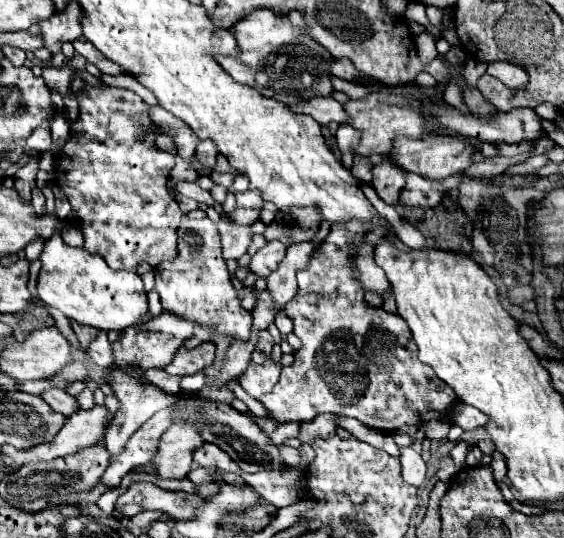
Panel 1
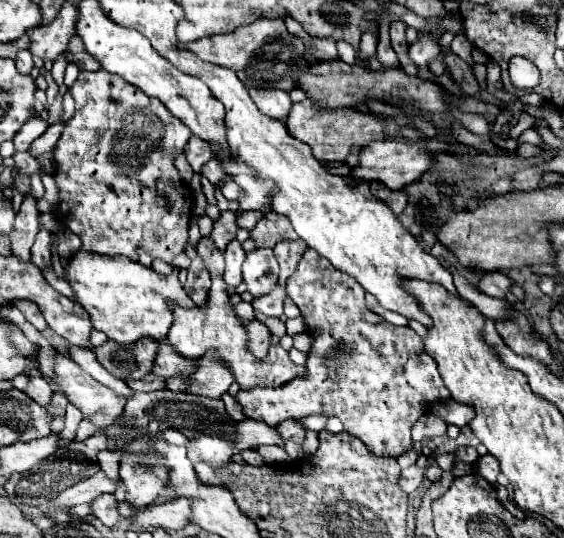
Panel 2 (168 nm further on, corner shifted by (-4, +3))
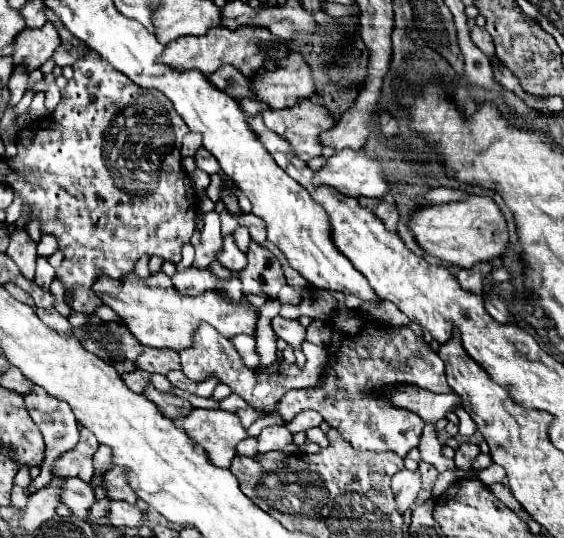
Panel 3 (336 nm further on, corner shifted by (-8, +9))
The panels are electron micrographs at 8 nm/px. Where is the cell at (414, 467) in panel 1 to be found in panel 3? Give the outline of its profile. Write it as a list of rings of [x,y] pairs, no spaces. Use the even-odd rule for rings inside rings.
[[[402,469],[392,477],[392,491],[394,491],[400,513],[406,513],[416,503],[420,489],[422,489],[422,479],[418,471]]]

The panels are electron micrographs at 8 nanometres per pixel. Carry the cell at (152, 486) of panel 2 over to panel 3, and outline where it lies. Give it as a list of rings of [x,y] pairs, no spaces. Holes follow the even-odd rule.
[[[108,471],[104,475],[104,483],[102,483],[106,489],[108,489],[108,497],[112,499],[124,499],[128,503],[136,503],[138,497],[136,493],[132,493],[130,485],[126,479],[116,479],[116,471]]]

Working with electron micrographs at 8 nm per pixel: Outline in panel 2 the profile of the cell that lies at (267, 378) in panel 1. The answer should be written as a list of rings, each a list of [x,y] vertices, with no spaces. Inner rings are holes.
[[[208,237],[200,239],[198,243],[198,255],[204,259],[210,277],[212,277],[212,289],[206,307],[200,307],[202,311],[192,311],[186,307],[174,307],[174,323],[168,333],[168,343],[178,351],[178,355],[184,355],[184,359],[198,361],[208,351],[216,351],[216,357],[226,363],[226,367],[234,373],[234,381],[240,385],[240,389],[248,391],[254,387],[280,387],[300,375],[304,375],[306,367],[298,367],[290,361],[288,352],[281,345],[271,346],[264,361],[254,359],[254,355],[246,349],[246,329],[244,323],[232,313],[232,305],[226,295],[226,283],[222,279],[224,271],[224,253],[218,251]]]

